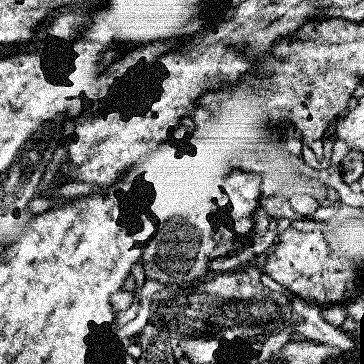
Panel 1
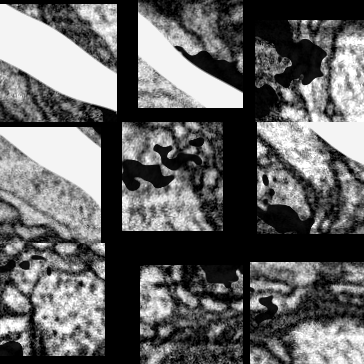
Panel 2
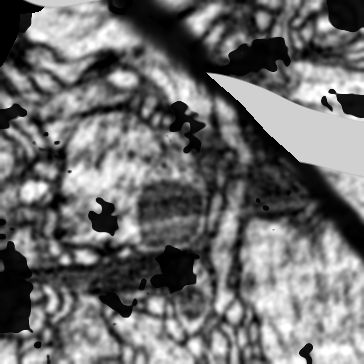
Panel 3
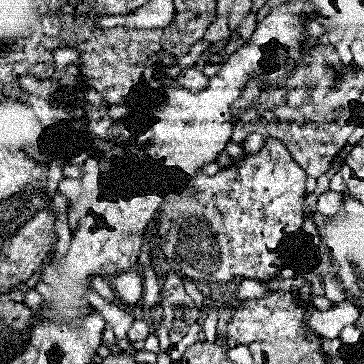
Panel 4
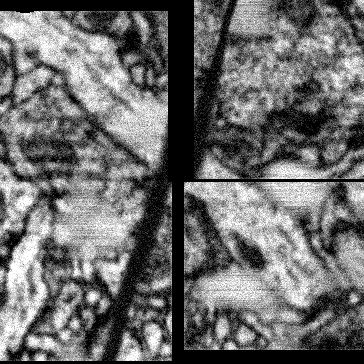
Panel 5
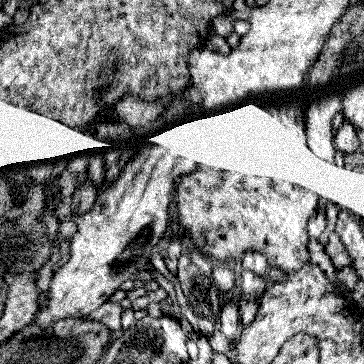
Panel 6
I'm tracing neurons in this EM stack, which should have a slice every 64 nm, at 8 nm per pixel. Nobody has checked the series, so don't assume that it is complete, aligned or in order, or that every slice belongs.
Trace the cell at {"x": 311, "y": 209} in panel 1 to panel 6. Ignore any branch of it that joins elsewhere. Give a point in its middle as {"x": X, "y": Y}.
{"x": 346, "y": 140}

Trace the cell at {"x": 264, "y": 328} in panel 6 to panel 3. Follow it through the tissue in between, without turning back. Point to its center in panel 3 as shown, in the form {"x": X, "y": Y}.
{"x": 84, "y": 333}

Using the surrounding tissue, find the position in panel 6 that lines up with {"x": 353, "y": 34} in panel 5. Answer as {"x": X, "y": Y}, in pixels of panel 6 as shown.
{"x": 47, "y": 0}

